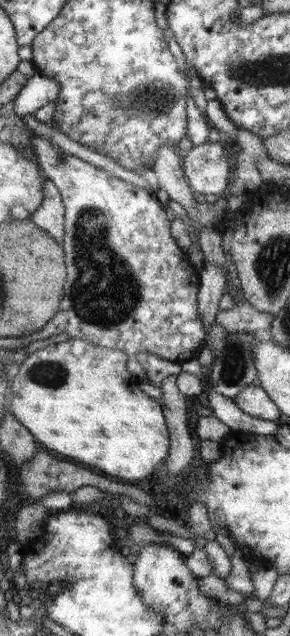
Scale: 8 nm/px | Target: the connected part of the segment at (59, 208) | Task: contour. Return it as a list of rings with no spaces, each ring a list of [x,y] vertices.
[[[51,181],[44,191],[45,198],[30,220],[40,225],[45,231],[49,231],[49,235],[53,235],[53,239],[57,239],[57,243],[63,243],[63,231],[65,223],[65,206],[62,195]]]

